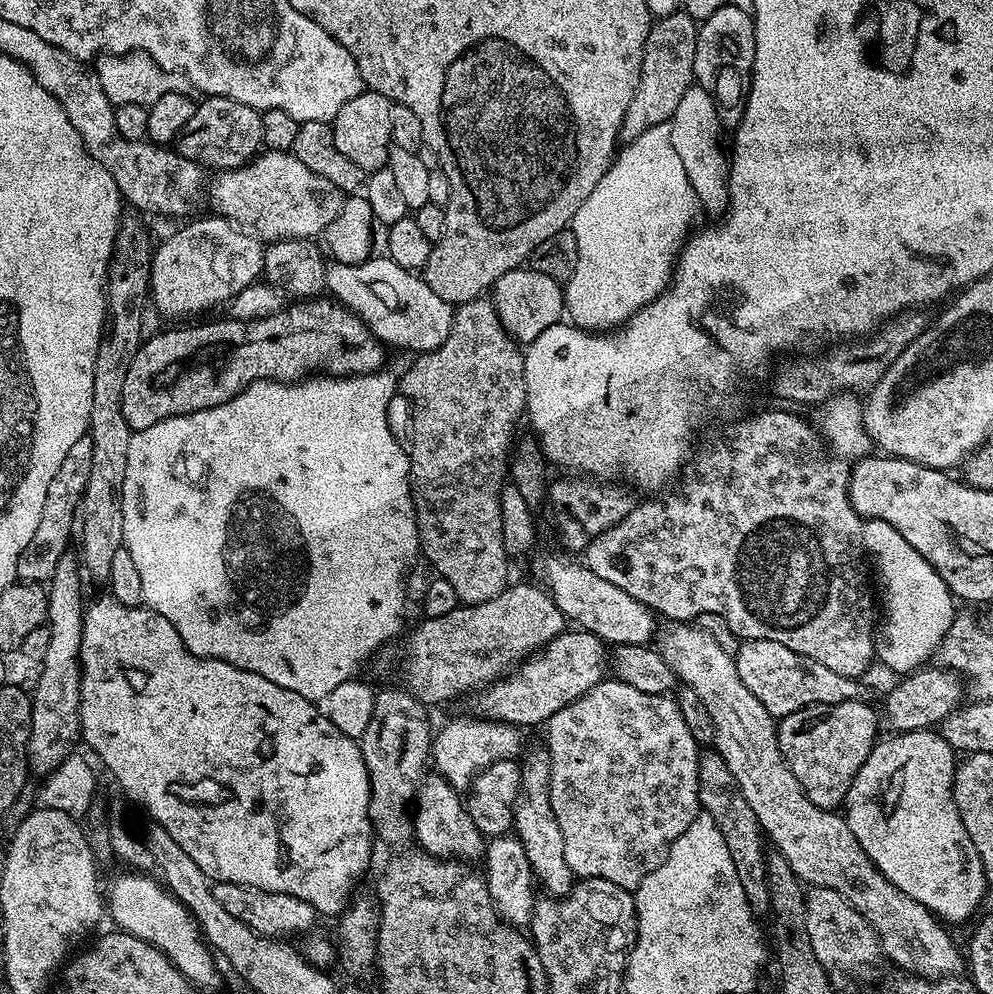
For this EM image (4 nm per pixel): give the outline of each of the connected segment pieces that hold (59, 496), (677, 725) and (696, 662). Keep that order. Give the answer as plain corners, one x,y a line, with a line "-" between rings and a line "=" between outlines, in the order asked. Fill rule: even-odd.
86,434
70,446
70,454
62,461
62,466
54,473
50,481
50,490
46,490
46,506
42,506
42,522
38,522
38,530
34,530
34,538
30,538
30,546
22,550
22,558
18,558
17,581
26,584
43,585
54,574
54,566
58,566
61,557
66,554
68,542
73,541
74,525
78,520
80,500
86,490
86,481
90,479
90,454
92,439
=
605,678
599,684
593,686
582,698
570,702
558,714
554,714
546,725
548,741
546,747
550,754
550,806
554,806
554,818
558,818
558,826
562,829
562,846
564,857
570,866
573,877
589,880
590,878
602,878
606,882
614,882
614,886
622,886
629,890
635,890
662,862
666,862
666,854
670,854
670,846
678,842
682,830
694,822
694,818
700,815
702,809
698,794
698,770
701,749
696,743
694,734
686,727
682,719
682,710
678,710
675,699
671,695
659,696
658,694
646,694
646,690
638,690
626,682
615,678
=
692,622
665,623
655,637
654,647
657,652
662,654
662,658
666,658
666,666
670,666
670,670
674,670
677,681
683,687
694,690
694,694
698,694
698,698
702,698
710,718
714,718
715,747
737,780
737,786
741,788
746,802
750,802
750,807
754,810
760,823
761,832
769,841
772,839
771,847
780,852
782,858
786,858
786,862
790,862
790,870
794,870
798,879
813,888
838,890
838,894
842,894
842,898
846,898
846,902
854,905
872,924
882,945
883,955
887,959
889,956
900,967
897,969
903,973
929,978
943,978
963,973
966,968
966,960
962,955
961,945
959,948
952,941
951,934
947,932
949,929
930,910
926,910
926,906
922,906
918,902
914,902
914,898
902,894
902,890
898,890
898,886
891,884
877,870
874,862
870,862
866,850
862,850
862,846
858,846
858,838
854,838
854,830
850,830
847,820
839,811
831,808
819,808
814,806
814,802
810,802
810,798
806,798
798,778
794,778
794,774
778,746
777,721
768,713
766,706
762,706
762,702
758,702
758,698
754,698
754,694
750,694
750,690
746,690
746,682
742,682
742,678
738,678
734,657
726,654
726,650
722,650
722,646
718,646
718,642
714,642
714,638
710,638
710,634
706,634

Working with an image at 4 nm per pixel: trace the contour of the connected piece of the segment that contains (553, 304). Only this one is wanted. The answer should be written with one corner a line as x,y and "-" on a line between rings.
521,266
507,271
493,284
490,298
503,328
511,334
513,340
526,346
542,334
542,330
559,323
566,310
563,285
549,275
535,271
531,266

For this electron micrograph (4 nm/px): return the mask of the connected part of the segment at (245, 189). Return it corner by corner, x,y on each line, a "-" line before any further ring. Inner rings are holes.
261,151
247,164
237,168
225,168
215,173
216,181
211,181
206,196
219,215
227,220
251,230
261,241
302,240
316,238
325,232
338,218
346,199
334,182
314,174
307,166
302,166
291,151

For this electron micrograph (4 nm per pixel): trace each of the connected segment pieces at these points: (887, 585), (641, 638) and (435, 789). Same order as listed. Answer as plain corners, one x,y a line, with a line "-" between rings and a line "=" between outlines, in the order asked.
865,519
862,542
871,567
872,564
876,567
874,584
878,589
878,604
879,607
880,604
884,607
884,621
881,624
879,621
878,631
875,633
875,659
879,663
881,660
890,671
900,672
896,674
915,672
916,669
925,667
935,657
936,651
940,649
940,643
947,638
952,621
958,615
957,601
946,586
946,582
942,582
938,570
934,570
934,566
930,566
930,562
926,562
926,558
922,558
922,554
918,554
918,550
914,550
914,546
910,546
910,542
906,542
906,538
902,538
902,534
898,534
898,530
890,526
890,522
=
540,556
536,560
536,568
540,571
539,583
558,606
565,621
572,623
573,620
577,629
594,634
608,646
651,645
658,632
658,620
652,609
630,598
626,590
618,590
614,582
598,578
598,574
585,568
583,563
576,561
575,564
574,561
567,560
572,558
564,556
=
439,774
425,775
420,781
420,789
416,791
414,811
412,812
412,827
414,840
423,851
442,860
457,860
460,862
483,861
486,837
474,826
474,818
470,818
468,805
462,799
461,793
448,780
443,780

